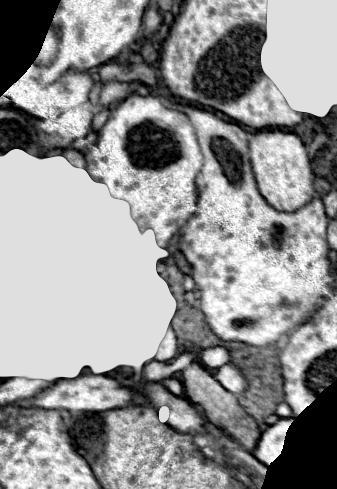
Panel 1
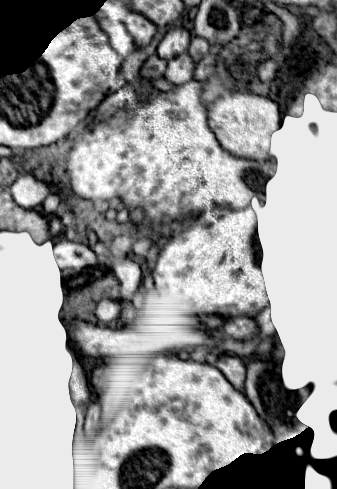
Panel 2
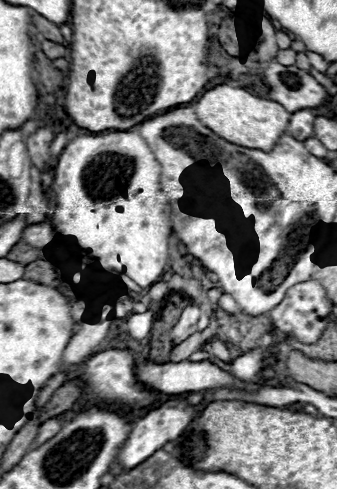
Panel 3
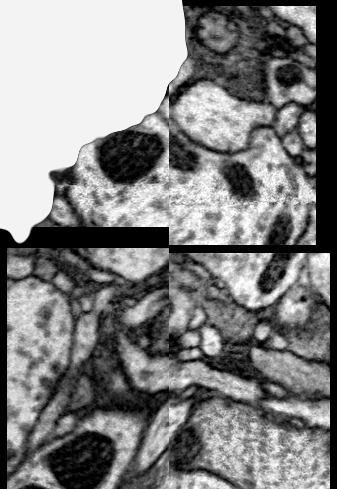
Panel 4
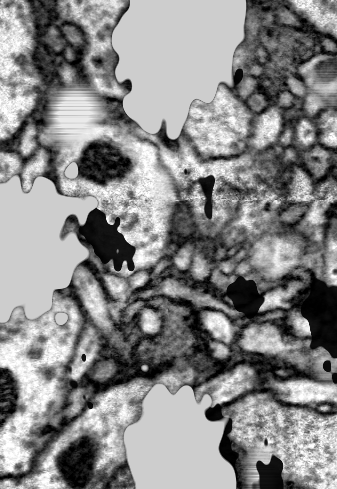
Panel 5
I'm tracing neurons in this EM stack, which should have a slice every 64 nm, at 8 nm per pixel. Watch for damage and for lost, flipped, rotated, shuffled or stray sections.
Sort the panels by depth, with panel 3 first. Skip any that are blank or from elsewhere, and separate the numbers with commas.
3, 4, 1, 2, 5

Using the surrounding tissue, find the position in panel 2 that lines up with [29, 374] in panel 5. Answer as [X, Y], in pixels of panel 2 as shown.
[139, 426]

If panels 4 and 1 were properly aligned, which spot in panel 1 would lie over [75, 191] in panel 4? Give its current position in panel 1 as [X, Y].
[91, 152]

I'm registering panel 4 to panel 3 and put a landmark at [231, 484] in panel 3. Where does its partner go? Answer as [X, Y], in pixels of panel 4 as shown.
[214, 481]

